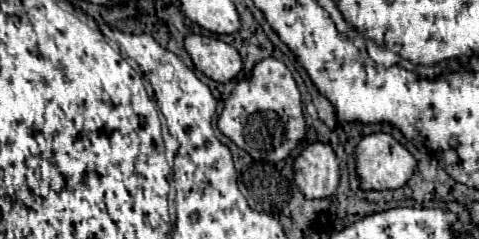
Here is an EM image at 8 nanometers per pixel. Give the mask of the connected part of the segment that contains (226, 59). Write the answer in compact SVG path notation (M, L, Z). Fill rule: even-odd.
M190 34L184 40L184 48L194 66L216 82L230 82L242 70L242 58L236 48L218 38Z

